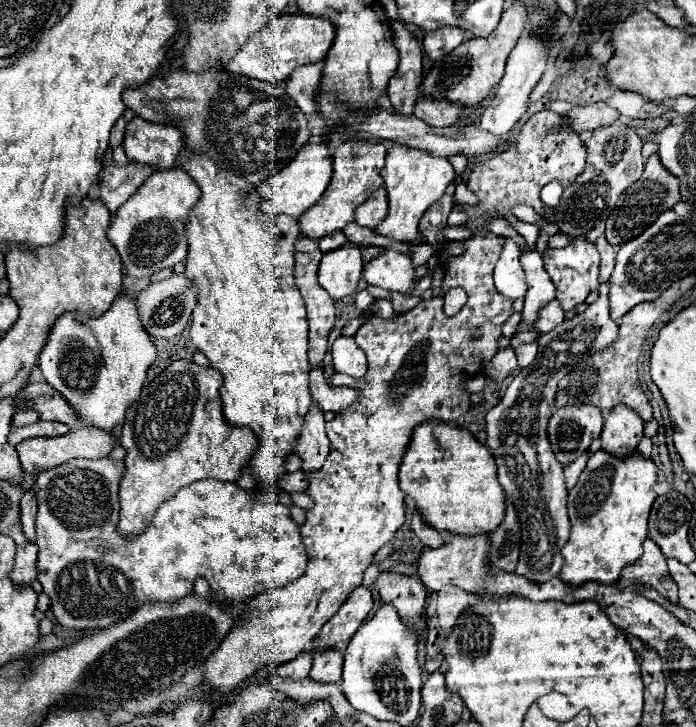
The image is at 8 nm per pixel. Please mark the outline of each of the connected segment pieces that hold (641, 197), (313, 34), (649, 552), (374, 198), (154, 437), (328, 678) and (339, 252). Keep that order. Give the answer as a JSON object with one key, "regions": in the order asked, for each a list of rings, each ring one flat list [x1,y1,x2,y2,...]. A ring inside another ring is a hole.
{"regions":[[[654,153,644,169,644,175,640,177,640,181,636,185,632,185,626,193,620,195,614,211,608,215,606,219,606,239,612,245,622,245,626,241,630,241,632,237,638,237,648,225,652,225,652,221,656,221,656,217,666,211,672,209,676,203,680,201,680,181,676,175,668,173,668,169,660,163,658,153]],[[278,15,264,25,258,33,254,33,246,45,226,63,226,71,254,77,268,83,282,83,288,75,300,67,310,63,320,63,330,51,330,45,336,37,336,27,328,17,314,17,314,15]],[[650,537,644,539,644,555,636,563,626,565,622,569,622,575,616,581,616,585,620,589,630,585,650,585,666,599,670,599,674,605,678,605,678,587,668,573,666,557]],[[380,187,356,209,354,221,362,227,376,229,376,225,384,221,386,215,388,215,388,193,384,187]],[[176,359,158,377,154,377,152,383,146,383,142,387,138,401,134,401,126,411,126,419,120,435,120,443,128,451,124,459,126,473,120,481,118,531,122,535,140,535,152,521,156,509,164,501,172,499,182,487,210,477,218,481,236,481,240,477,242,467,252,459,258,445,256,433,248,427,238,427,226,421,220,401,222,383,224,377,218,369,210,365,202,367,186,359]],[[316,649,310,679,336,683,342,677,342,653,338,649]],[[348,241,342,247,322,255,318,269,318,283,330,293,332,299,342,299,356,293,362,275,362,251,356,243]]]}

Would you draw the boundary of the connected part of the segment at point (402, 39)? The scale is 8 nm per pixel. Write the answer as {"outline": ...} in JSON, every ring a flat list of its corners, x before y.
{"outline":[[392,21,392,37,396,49,400,51,400,65,396,77,388,83,388,97,392,101,392,109,412,113,412,105,420,95,420,85,424,79,422,47,402,21]]}

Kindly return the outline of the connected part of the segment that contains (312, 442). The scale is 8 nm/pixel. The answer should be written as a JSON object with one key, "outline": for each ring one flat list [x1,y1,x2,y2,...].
{"outline":[[312,403,310,411,304,417,304,425,300,429,300,435,296,437,296,453,302,457,302,471,318,469,324,459,328,457,330,441,324,431,324,411]]}

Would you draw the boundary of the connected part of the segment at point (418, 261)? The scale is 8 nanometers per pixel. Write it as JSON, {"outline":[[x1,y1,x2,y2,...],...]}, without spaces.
{"outline":[[424,243,424,245,412,245,410,257,412,257,412,261,414,261,414,267,426,263,432,255,434,255,434,247,432,247,430,243]]}

